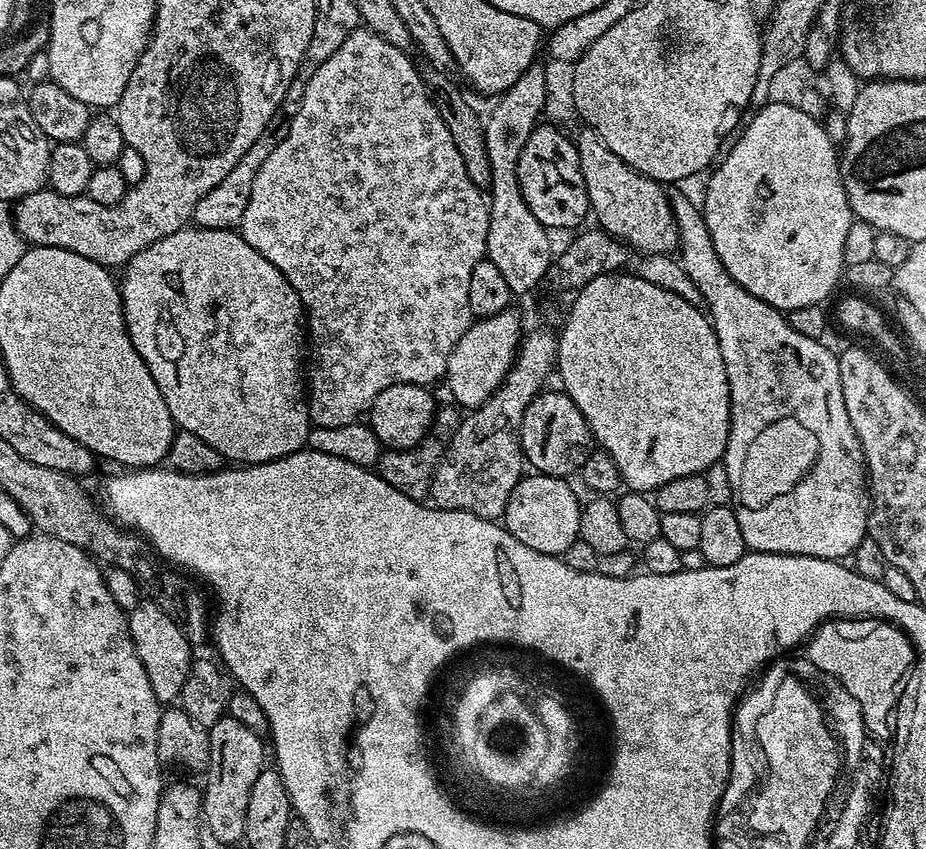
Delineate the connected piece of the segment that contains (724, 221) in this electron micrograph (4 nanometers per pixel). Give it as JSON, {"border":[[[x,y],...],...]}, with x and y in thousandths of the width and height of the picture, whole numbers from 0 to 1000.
{"border":[[[830,120],[820,128],[815,135],[816,138],[808,147],[806,147],[807,145],[802,147],[802,151],[805,150],[803,157],[801,157],[801,151],[801,154],[795,160],[795,171],[785,176],[776,192],[768,199],[768,203],[770,201],[769,208],[766,210],[765,223],[760,226],[758,249],[762,266],[767,271],[767,280],[771,285],[771,294],[775,294],[775,304],[780,304],[780,313],[784,313],[788,327],[793,327],[793,332],[797,332],[797,337],[810,342],[810,346],[814,346],[814,351],[823,351],[823,356],[842,364],[843,367],[850,370],[866,360],[889,359],[890,352],[902,342],[903,333],[909,330],[913,324],[911,291],[914,290],[914,276],[918,272],[922,258],[920,244],[914,233],[914,224],[907,208],[907,185],[904,171],[896,167],[890,147],[884,140],[868,133],[859,122],[849,124]]]}

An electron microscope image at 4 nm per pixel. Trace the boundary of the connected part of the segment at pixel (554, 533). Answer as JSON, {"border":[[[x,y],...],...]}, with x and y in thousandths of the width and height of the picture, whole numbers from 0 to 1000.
{"border":[[[563,561],[559,572],[555,572],[551,582],[551,591],[546,591],[542,609],[544,623],[555,629],[564,643],[581,648],[581,653],[608,656],[609,650],[626,635],[629,589],[622,585],[621,577],[613,569],[612,564],[603,561]]]}

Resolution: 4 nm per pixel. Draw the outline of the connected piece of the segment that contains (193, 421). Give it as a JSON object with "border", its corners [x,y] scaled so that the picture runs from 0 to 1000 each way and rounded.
{"border":[[[200,266],[193,269],[188,276],[179,276],[179,280],[175,280],[171,285],[166,285],[162,290],[158,290],[158,294],[153,294],[149,299],[145,299],[133,312],[132,322],[134,326],[129,326],[127,338],[130,342],[130,355],[132,356],[132,365],[134,366],[134,378],[138,385],[138,397],[140,403],[145,403],[145,412],[149,412],[149,417],[153,422],[153,426],[158,426],[158,431],[162,436],[162,441],[166,445],[166,450],[171,450],[171,459],[175,459],[175,469],[179,469],[179,478],[186,489],[186,498],[191,505],[204,509],[205,511],[214,511],[214,516],[218,516],[218,521],[222,521],[222,525],[231,525],[231,530],[235,530],[235,535],[242,537],[243,543],[254,544],[259,549],[269,547],[286,547],[293,542],[299,542],[306,537],[312,537],[319,532],[325,531],[333,522],[333,508],[335,505],[335,496],[333,494],[333,472],[330,470],[330,457],[324,453],[324,432],[328,429],[328,410],[330,415],[330,369],[328,359],[324,357],[324,349],[311,336],[311,329],[302,322],[300,313],[296,313],[292,309],[287,309],[287,304],[283,304],[283,299],[279,299],[274,294],[274,290],[270,290],[259,277],[258,272],[248,269],[214,269],[211,266]]]}

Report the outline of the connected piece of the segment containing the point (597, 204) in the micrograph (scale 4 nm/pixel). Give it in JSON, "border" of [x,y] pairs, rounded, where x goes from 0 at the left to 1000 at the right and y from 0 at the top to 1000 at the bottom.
{"border":[[[631,148],[627,152],[626,157],[621,157],[620,168],[629,196],[635,243],[641,259],[644,254],[643,263],[684,298],[698,302],[729,298],[734,287],[734,272],[726,257],[727,237],[721,236],[717,227],[720,225],[710,213],[672,191],[640,151]]]}

